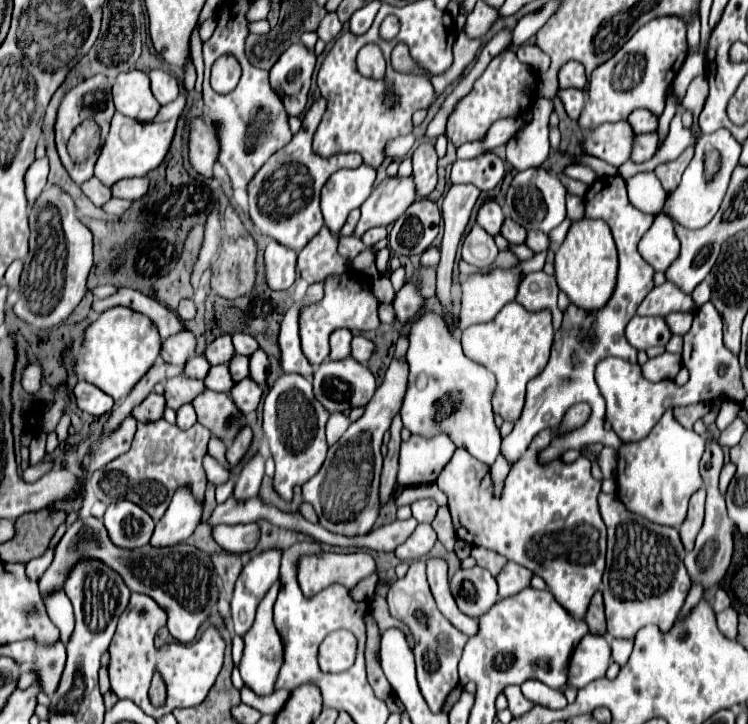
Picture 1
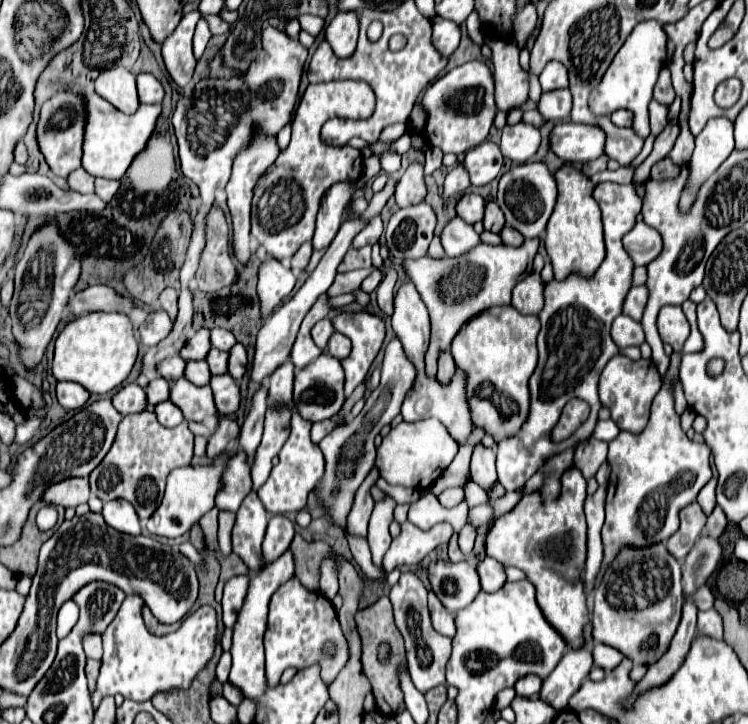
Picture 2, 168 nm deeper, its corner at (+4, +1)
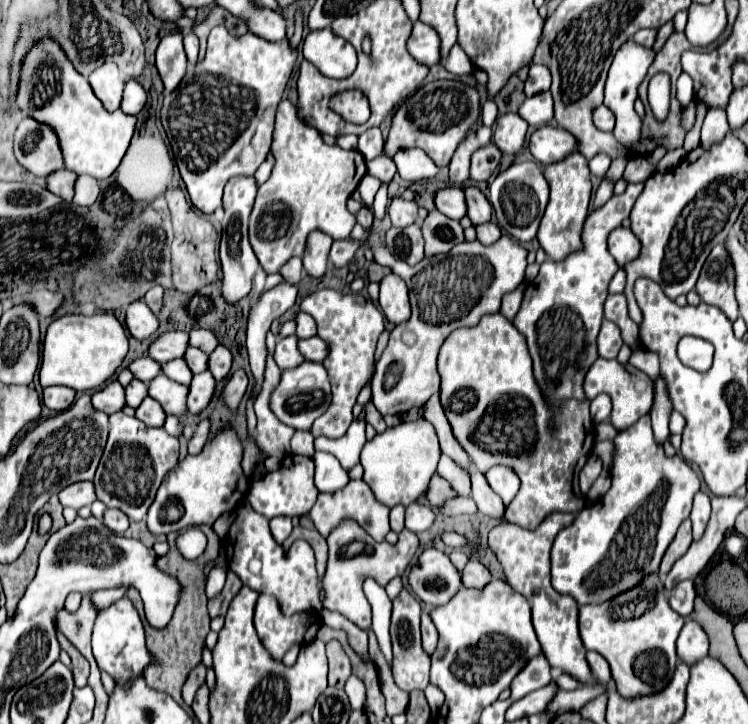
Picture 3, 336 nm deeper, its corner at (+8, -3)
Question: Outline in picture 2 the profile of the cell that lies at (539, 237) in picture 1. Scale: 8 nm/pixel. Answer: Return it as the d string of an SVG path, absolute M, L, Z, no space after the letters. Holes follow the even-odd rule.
M504 225L498 235L502 237L502 243L504 243L504 245L514 245L514 247L516 247L516 245L522 245L522 239L524 239L524 237L522 237L520 233L516 233L516 229L512 229L510 225Z

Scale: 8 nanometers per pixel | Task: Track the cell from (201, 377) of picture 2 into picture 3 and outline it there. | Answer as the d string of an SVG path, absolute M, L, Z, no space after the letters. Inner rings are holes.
M172 359L166 365L162 365L162 371L166 377L170 377L172 381L178 381L182 385L188 385L188 381L192 381L192 371L188 369L184 359Z

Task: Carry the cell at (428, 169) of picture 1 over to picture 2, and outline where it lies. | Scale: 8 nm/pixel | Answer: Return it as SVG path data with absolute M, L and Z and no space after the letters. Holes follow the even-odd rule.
M412 163L404 177L400 179L400 183L396 185L396 193L394 193L394 199L396 199L396 205L400 209L404 207L412 207L412 205L418 205L422 203L426 197L426 185L424 185L424 167L422 163Z

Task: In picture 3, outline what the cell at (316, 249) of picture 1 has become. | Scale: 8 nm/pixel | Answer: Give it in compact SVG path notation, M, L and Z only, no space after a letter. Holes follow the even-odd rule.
M292 257L292 261L288 261L280 273L286 277L288 283L298 283L302 279L302 259L300 257Z

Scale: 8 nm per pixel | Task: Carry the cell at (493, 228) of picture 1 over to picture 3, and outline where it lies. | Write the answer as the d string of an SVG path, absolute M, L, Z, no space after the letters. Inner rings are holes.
M460 187L440 189L434 197L434 203L440 213L444 213L446 217L456 219L456 221L466 217L466 213L468 213L468 209L464 205L464 191Z

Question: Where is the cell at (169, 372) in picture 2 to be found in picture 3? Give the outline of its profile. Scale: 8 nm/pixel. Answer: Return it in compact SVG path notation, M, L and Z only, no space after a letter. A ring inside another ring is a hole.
M142 357L142 359L136 359L134 363L130 363L128 369L134 373L136 379L148 383L148 381L152 381L152 377L160 375L162 365L158 361L152 361L150 357Z

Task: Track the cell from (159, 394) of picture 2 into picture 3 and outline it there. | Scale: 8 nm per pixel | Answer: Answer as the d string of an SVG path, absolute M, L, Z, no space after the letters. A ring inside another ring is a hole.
M134 379L128 387L126 387L126 403L128 407L136 409L136 405L140 405L140 401L144 401L144 397L148 397L148 383Z

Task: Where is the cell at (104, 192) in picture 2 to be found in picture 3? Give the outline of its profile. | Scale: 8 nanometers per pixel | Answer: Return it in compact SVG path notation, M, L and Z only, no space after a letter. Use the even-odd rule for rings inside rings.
M80 175L78 181L76 181L76 187L74 187L74 199L72 203L74 205L92 205L98 197L100 197L100 181L96 181L94 177L90 175Z

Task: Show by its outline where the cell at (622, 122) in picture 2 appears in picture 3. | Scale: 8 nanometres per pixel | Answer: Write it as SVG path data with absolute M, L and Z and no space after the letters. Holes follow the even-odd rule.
M600 105L594 111L594 123L600 131L612 131L616 125L616 117L612 117L612 111L608 111L604 105Z

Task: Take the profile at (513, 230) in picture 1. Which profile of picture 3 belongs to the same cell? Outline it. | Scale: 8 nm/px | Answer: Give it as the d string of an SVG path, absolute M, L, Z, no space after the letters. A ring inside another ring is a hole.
M468 187L464 189L466 193L466 205L468 205L468 217L472 219L474 225L482 225L488 223L492 217L492 207L488 203L488 199L482 195L480 189L476 187Z

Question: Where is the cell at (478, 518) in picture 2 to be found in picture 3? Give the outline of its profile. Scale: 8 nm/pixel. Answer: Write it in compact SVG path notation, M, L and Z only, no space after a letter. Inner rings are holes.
M340 521L336 529L328 535L328 547L330 547L330 557L328 557L328 569L322 581L322 589L326 591L324 607L342 613L348 617L352 623L356 623L360 629L370 629L372 623L372 609L368 603L364 603L364 593L362 593L362 581L364 577L374 577L380 585L386 585L390 579L402 575L406 567L410 565L412 557L416 555L420 541L412 531L404 528L399 533L398 543L392 545L388 541L376 543L356 521ZM348 547L362 547L356 555L348 557Z

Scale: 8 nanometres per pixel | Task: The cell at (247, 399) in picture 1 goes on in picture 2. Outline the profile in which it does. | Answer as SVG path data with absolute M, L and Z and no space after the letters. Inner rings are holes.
M228 373L210 377L208 385L212 387L214 403L216 403L216 409L218 409L220 415L230 415L230 413L234 413L238 409L238 405L240 405L240 389L234 383L234 379L228 377Z

